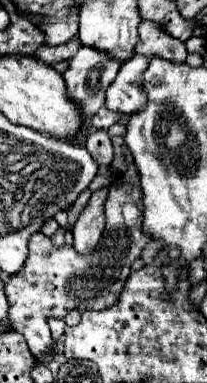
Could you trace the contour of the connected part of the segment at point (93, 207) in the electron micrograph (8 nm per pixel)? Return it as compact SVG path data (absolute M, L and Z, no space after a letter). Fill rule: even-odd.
M107 186L93 192L85 210L79 214L79 220L73 226L73 236L75 236L73 248L83 256L89 256L95 250L97 242L101 240L105 228L105 216L103 216L105 198L107 198Z

